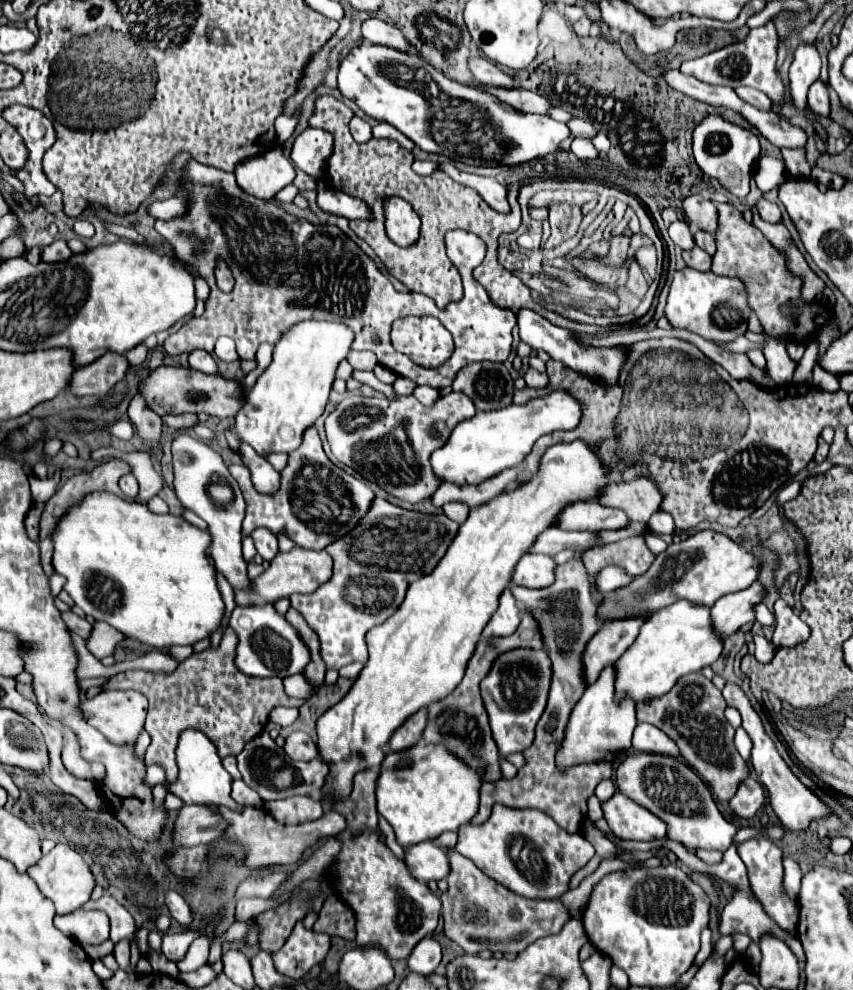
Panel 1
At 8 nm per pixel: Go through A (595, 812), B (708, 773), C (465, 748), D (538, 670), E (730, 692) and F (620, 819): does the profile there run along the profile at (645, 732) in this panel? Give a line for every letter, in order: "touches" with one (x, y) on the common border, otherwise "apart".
A: apart
B: touches (664, 733)
C: apart
D: apart
E: apart
F: apart

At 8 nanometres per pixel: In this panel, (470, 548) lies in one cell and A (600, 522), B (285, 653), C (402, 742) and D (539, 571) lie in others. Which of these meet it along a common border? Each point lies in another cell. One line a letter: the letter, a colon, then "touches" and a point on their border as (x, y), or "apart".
A: touches (568, 504)
B: apart
C: touches (402, 724)
D: touches (514, 567)

